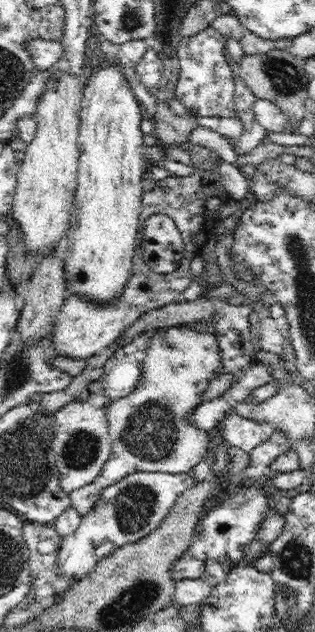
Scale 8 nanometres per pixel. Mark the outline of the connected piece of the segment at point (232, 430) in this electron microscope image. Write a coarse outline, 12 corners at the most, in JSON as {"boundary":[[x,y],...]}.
{"boundary":[[231,411],[222,421],[228,446],[251,453],[274,427]]}

